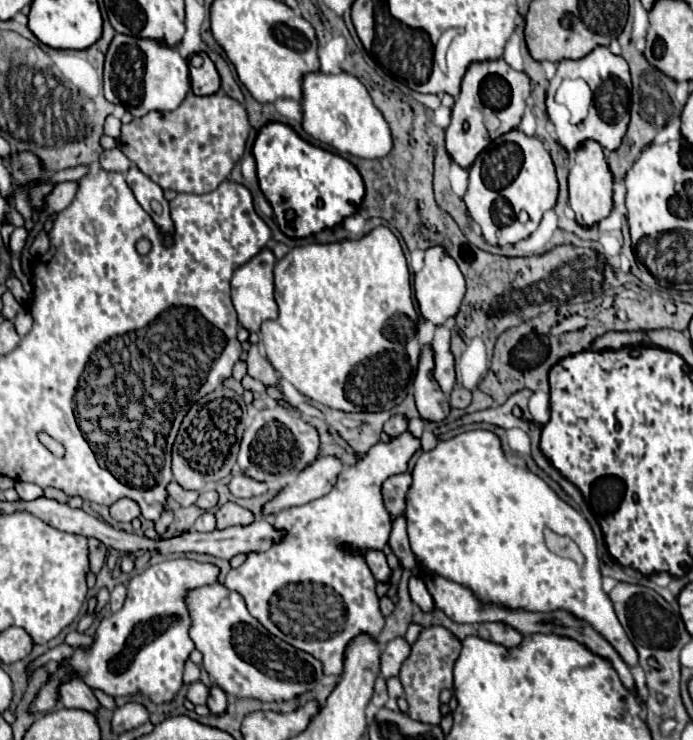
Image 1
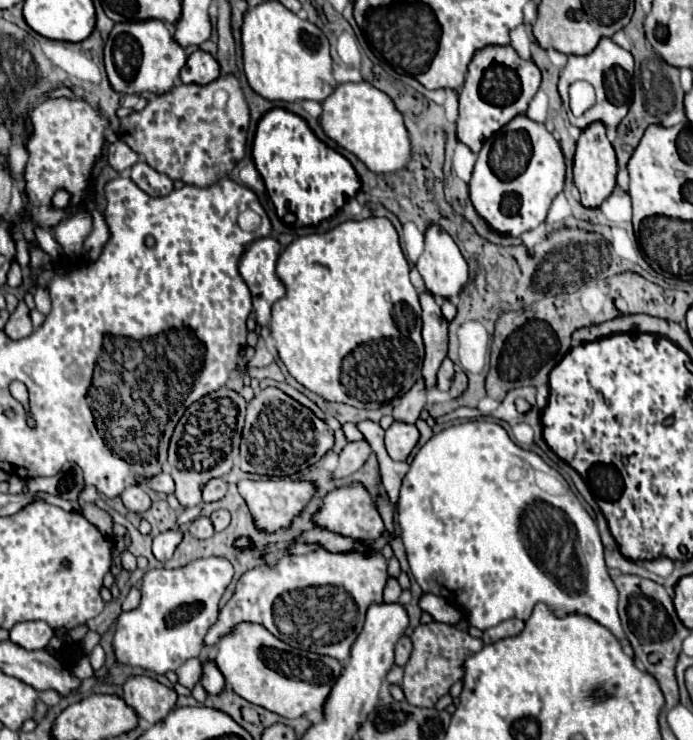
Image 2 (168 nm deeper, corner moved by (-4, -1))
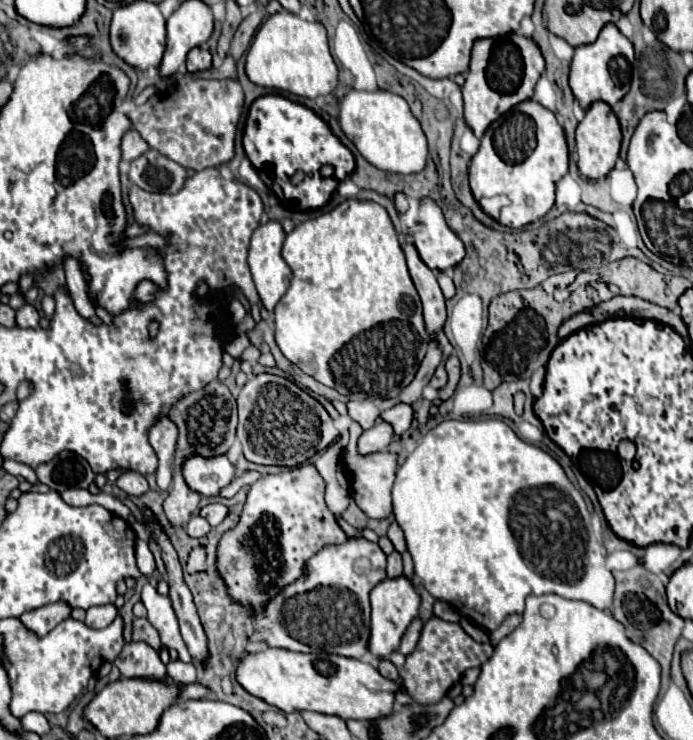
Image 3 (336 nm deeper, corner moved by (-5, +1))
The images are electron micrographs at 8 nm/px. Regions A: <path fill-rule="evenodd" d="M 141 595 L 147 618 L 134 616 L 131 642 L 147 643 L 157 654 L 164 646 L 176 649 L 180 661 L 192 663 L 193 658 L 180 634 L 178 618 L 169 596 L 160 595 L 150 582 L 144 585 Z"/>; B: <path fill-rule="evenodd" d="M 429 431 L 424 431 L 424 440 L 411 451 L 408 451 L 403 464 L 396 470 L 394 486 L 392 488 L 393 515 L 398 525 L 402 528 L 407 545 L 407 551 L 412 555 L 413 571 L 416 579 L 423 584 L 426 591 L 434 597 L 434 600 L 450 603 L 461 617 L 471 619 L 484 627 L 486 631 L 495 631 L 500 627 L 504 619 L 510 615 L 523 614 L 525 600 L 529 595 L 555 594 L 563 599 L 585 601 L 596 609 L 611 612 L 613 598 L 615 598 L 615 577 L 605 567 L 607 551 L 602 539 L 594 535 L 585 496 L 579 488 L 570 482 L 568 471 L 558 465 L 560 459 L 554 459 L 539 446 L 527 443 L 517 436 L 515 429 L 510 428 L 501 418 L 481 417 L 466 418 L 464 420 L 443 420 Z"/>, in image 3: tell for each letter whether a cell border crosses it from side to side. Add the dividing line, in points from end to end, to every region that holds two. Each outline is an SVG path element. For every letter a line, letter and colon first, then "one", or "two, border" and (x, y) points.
A: two, border (148, 618), (159, 635), (159, 639), (165, 645)
B: one

